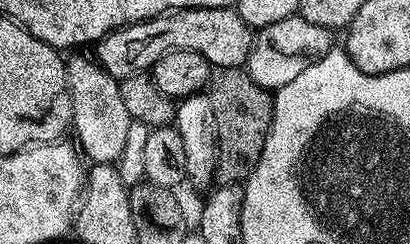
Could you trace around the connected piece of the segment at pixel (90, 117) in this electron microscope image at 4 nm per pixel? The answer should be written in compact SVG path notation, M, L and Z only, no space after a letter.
M69 56L66 61L68 90L72 100L71 128L76 129L75 140L89 162L98 165L111 165L119 161L126 144L126 135L132 116L122 103L120 81L111 77L101 66L99 60L88 57Z

